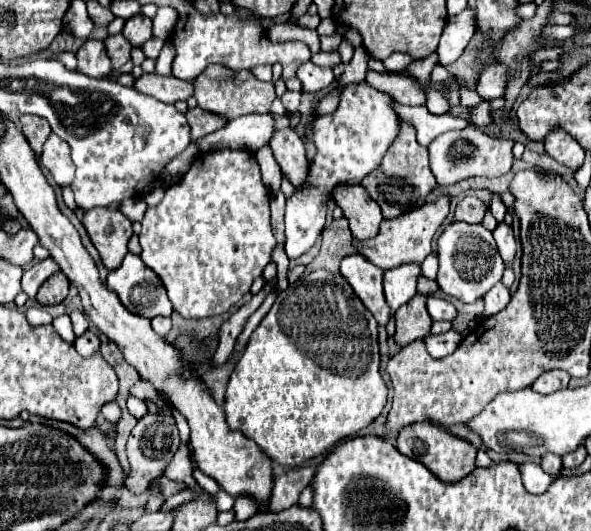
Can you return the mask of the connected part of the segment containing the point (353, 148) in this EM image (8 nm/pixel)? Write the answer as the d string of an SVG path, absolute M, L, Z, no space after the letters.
M366 82L346 86L340 94L340 104L336 112L326 116L314 116L306 136L316 146L316 156L310 162L310 174L302 190L286 202L286 256L290 260L308 252L308 248L320 236L326 222L326 194L334 190L336 184L358 184L364 174L380 166L388 146L398 134L398 116L390 108L392 98L370 88Z

